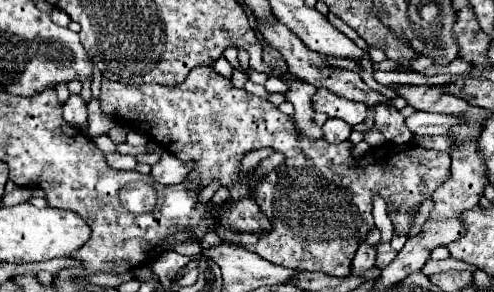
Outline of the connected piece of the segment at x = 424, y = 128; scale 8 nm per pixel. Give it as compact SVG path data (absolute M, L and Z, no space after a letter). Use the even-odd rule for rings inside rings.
M414 113L406 119L406 127L414 135L446 135L454 125L454 117L434 113Z

